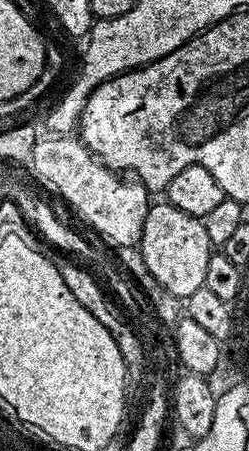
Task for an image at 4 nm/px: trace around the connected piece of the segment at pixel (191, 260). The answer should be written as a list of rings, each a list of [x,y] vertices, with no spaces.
[[[169,203],[161,204],[151,204],[144,219],[140,242],[142,261],[165,289],[172,291],[172,295],[179,299],[185,299],[192,295],[192,291],[205,286],[204,275],[208,271],[212,246],[208,239],[208,231],[204,231],[203,218],[188,215],[180,211],[180,207]]]

